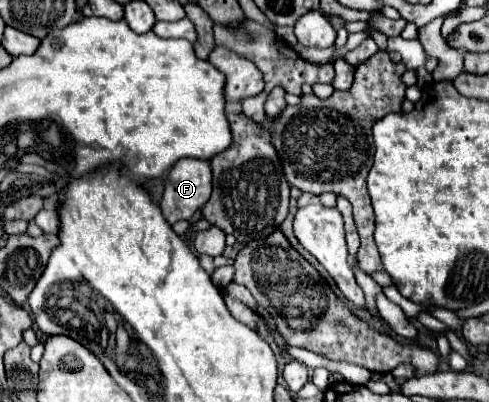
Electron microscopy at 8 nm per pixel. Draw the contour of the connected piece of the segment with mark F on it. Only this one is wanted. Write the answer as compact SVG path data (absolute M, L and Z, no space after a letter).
M203 159L177 161L165 179L161 211L173 225L201 209L211 195L211 165Z

